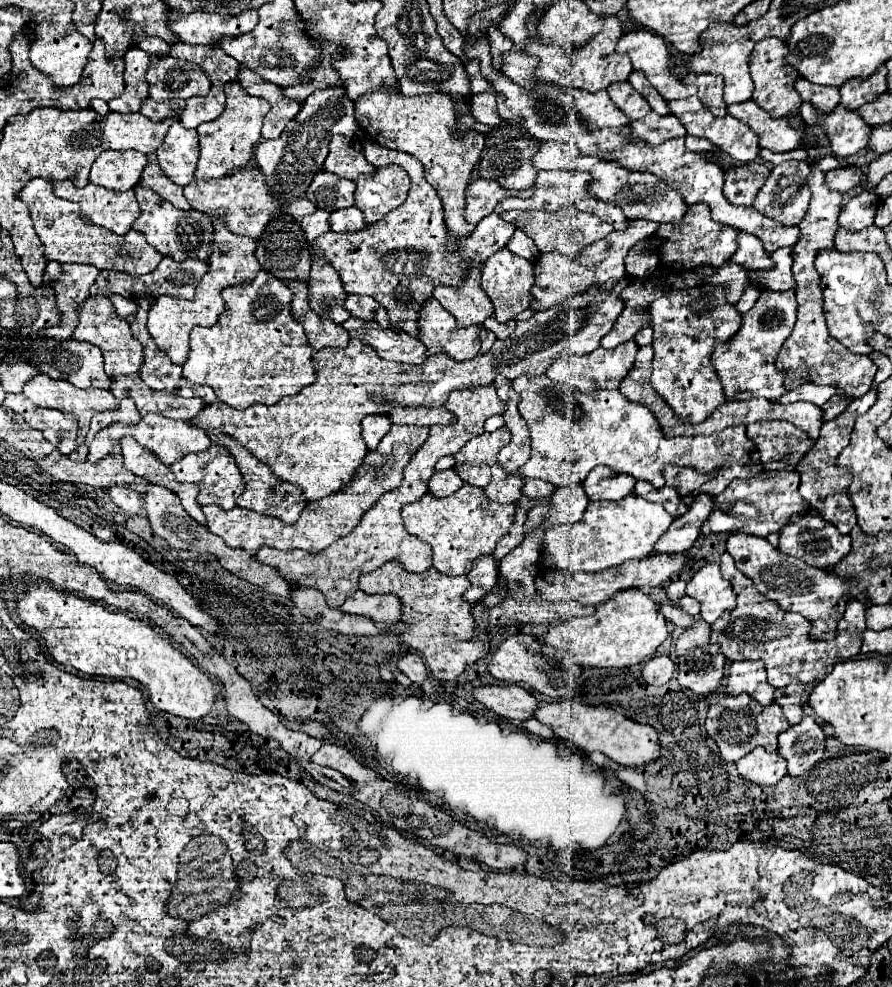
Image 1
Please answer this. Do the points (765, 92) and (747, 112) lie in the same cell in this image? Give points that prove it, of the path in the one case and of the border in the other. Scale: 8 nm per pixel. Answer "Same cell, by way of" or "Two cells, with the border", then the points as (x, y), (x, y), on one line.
Two cells, with the border (752, 100), (759, 107), (766, 109), (767, 113), (771, 114), (771, 117), (779, 118), (784, 115), (794, 114), (796, 118)

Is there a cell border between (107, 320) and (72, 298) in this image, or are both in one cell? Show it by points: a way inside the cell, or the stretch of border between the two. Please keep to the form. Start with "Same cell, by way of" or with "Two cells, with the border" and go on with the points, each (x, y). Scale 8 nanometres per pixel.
Two cells, with the border (72, 338), (73, 331), (75, 330), (75, 327), (78, 323), (78, 308), (85, 302), (85, 299), (88, 299), (90, 296)

